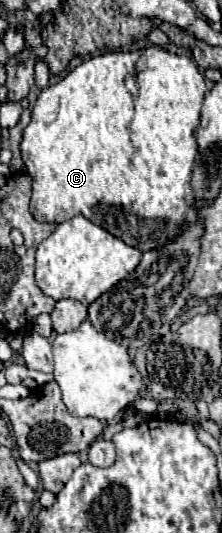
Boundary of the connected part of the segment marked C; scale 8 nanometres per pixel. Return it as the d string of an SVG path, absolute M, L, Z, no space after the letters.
M148 46L148 48L133 51L110 51L108 54L90 58L76 66L64 80L60 80L54 86L48 86L40 92L34 108L32 108L32 120L24 130L22 138L22 160L26 164L28 174L32 176L32 200L30 200L30 212L38 222L48 224L60 224L76 214L86 216L90 222L106 228L110 234L122 238L126 244L140 248L142 252L150 248L164 246L168 240L172 240L180 230L182 222L196 220L196 208L194 208L194 196L190 192L190 174L196 158L196 130L200 124L200 108L206 94L206 82L204 76L198 72L196 64L188 56L170 54L168 50L160 46Z

